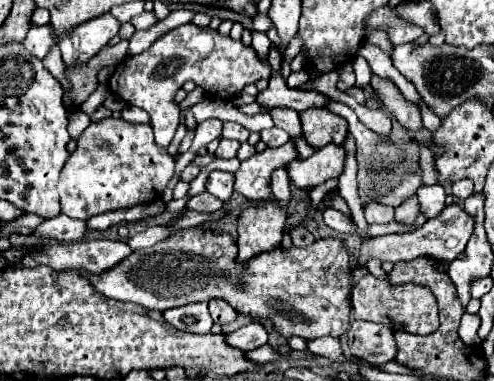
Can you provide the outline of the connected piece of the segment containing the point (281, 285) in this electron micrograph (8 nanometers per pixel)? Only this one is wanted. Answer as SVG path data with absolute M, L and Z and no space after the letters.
M185 228L185 230L179 230L179 232L175 232L175 234L171 234L169 238L165 238L163 242L157 242L155 246L151 246L151 248L145 248L145 250L135 250L135 252L131 252L121 264L117 264L115 268L111 268L109 272L105 272L105 274L101 274L101 276L91 276L91 274L85 274L85 272L79 272L81 276L85 276L85 278L89 278L89 282L97 288L97 292L101 292L103 296L107 296L107 298L111 298L111 300L119 300L119 302L133 302L133 304L139 304L139 306L143 306L143 308L147 308L147 310L159 310L159 312L163 312L163 310L169 310L169 308L175 308L175 306L185 306L185 304L191 304L191 302L209 302L209 300L225 300L227 304L231 304L237 312L241 312L241 314L249 314L249 316L253 316L253 318L257 318L257 320L261 320L261 318L267 318L271 324L273 324L273 328L281 334L281 336L285 336L287 340L291 338L291 336L301 336L301 338L305 338L305 340L313 340L313 338L321 338L321 336L335 336L335 338L339 338L341 334L345 334L347 330L349 330L349 312L351 312L351 302L349 302L349 298L351 298L351 286L353 286L353 274L351 274L351 266L349 266L349 254L347 254L347 250L345 250L345 246L343 246L343 240L339 240L339 238L319 238L319 240L315 240L311 246L307 246L307 248L297 248L297 246L291 246L289 250L287 248L275 248L273 252L261 252L261 256L253 256L253 260L249 260L249 264L237 264L237 244L235 244L235 240L231 238L231 234L227 234L227 232L223 232L223 230L203 230L203 228Z

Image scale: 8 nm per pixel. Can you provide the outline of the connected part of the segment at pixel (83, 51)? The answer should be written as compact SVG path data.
M105 14L87 24L79 24L73 32L65 32L65 36L55 32L63 64L85 64L85 60L91 60L119 32L119 26L117 18Z

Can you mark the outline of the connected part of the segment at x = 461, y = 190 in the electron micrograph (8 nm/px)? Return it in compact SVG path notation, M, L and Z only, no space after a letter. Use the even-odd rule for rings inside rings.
M459 180L453 184L453 194L459 198L459 200L465 200L473 194L473 182L471 180Z

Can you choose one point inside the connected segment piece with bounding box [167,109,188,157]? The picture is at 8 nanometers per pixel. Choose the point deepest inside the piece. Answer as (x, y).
(180, 133)

